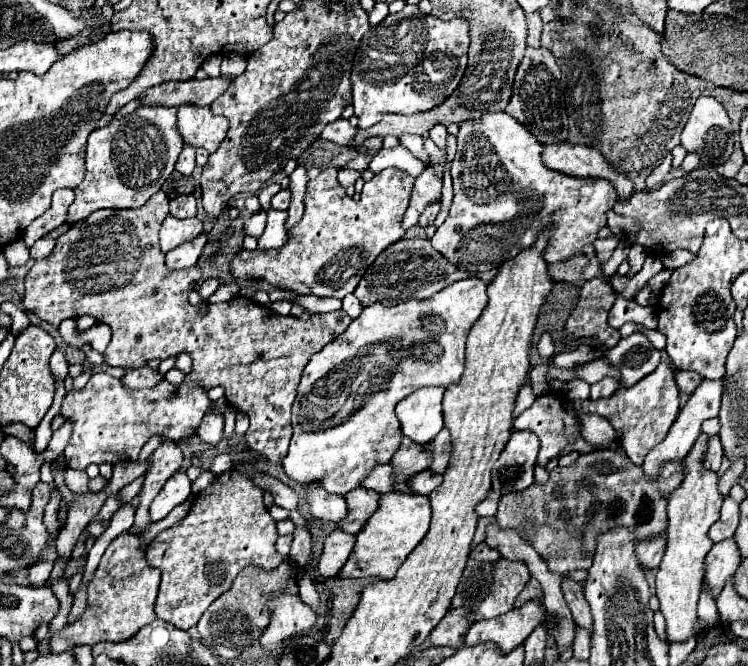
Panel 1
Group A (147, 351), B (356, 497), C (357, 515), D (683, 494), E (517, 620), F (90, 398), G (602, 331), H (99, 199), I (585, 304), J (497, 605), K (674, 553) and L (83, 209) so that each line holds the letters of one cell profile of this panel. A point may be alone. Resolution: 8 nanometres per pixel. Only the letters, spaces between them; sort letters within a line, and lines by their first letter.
A
B C
D K
E
F
G I
H L
J

